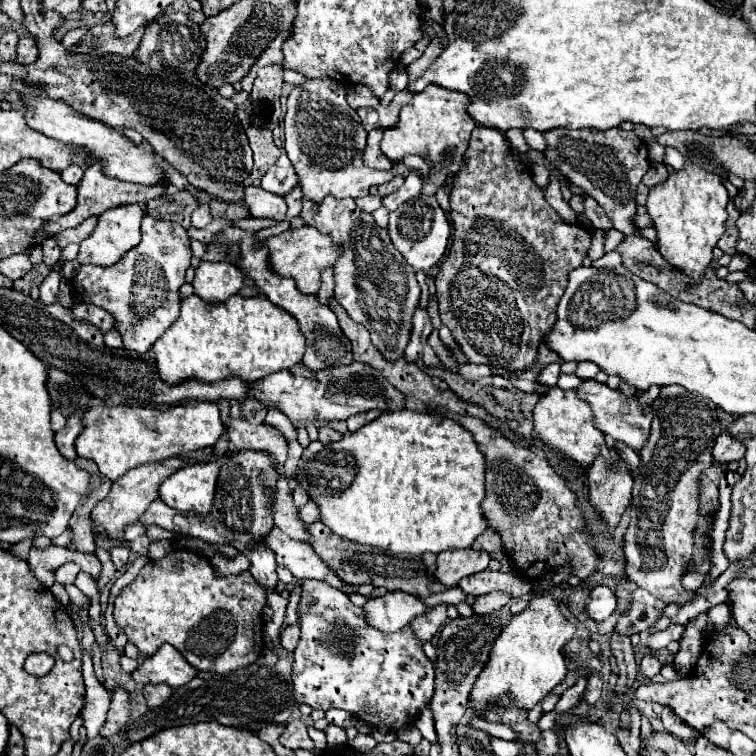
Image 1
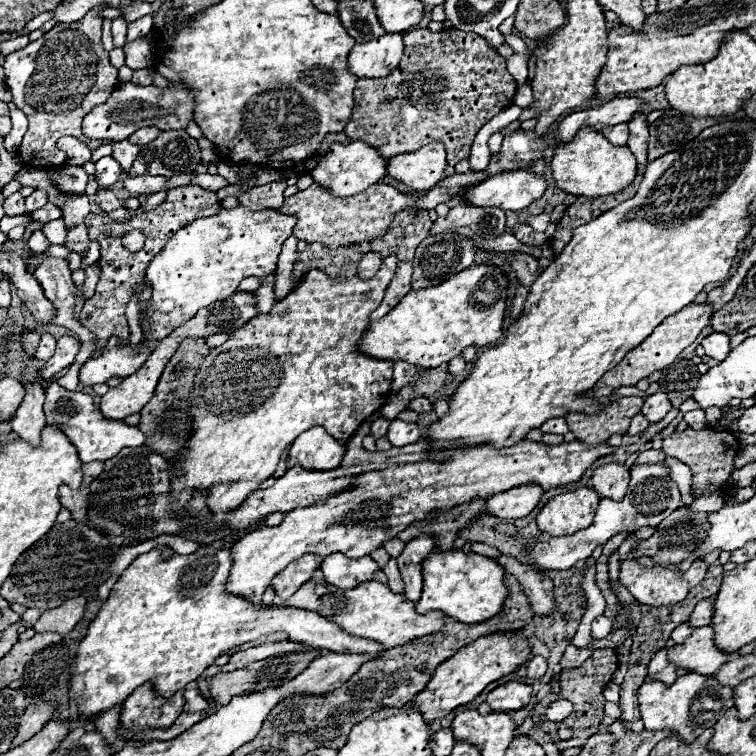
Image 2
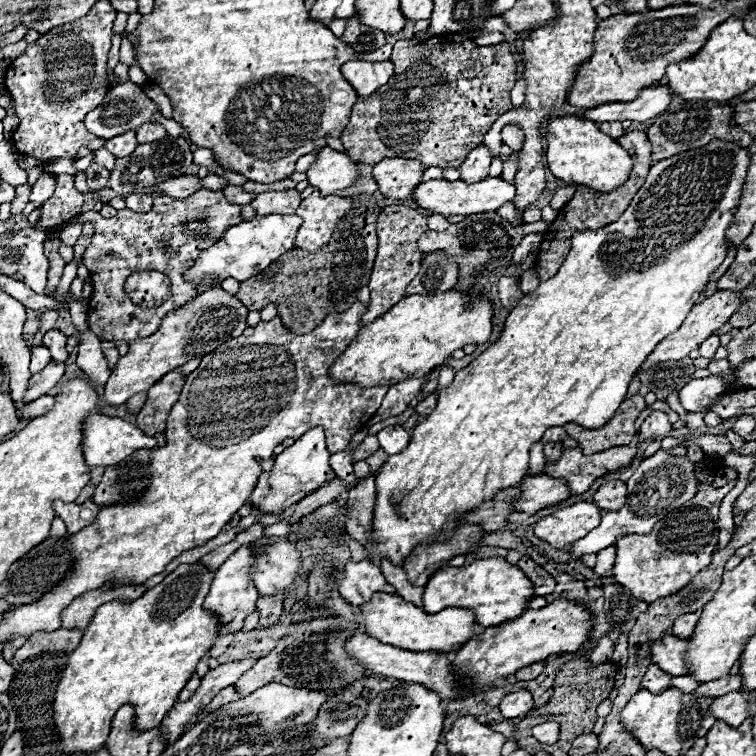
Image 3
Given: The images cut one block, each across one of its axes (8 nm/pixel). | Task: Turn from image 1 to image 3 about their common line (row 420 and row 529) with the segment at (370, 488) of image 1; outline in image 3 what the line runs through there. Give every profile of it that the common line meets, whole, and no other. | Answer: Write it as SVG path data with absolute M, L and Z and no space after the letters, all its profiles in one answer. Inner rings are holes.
M712 140L710 144L706 144L698 150L690 150L684 154L676 154L676 158L666 158L666 160L656 162L650 168L650 174L648 174L644 186L638 190L638 194L630 202L628 210L616 222L612 222L600 230L576 232L572 236L572 250L566 256L560 270L556 272L556 276L542 282L538 286L538 290L534 290L532 294L526 294L512 308L510 316L506 318L500 340L494 342L488 350L484 350L470 366L456 372L452 384L438 394L436 410L412 430L412 442L408 444L408 450L404 450L396 456L390 456L384 462L384 466L380 468L380 472L376 476L376 504L374 504L374 516L372 516L372 542L376 546L366 548L368 560L380 562L380 560L388 558L394 566L404 566L404 558L408 558L408 554L416 546L436 544L438 540L450 538L452 530L456 530L462 524L462 518L464 518L464 514L468 514L468 510L476 510L476 506L480 506L480 502L494 498L500 490L518 486L528 476L530 448L534 442L538 442L544 436L544 432L548 428L576 422L578 426L586 426L590 430L596 430L596 428L604 426L604 422L608 422L608 418L612 418L612 414L620 406L620 402L624 400L624 396L628 392L628 384L634 378L634 374L638 372L638 368L644 364L644 360L656 348L656 344L660 340L664 340L668 334L672 334L680 328L680 324L684 322L684 318L688 316L692 306L696 304L700 290L708 282L708 276L726 258L724 234L726 234L726 228L730 226L730 220L734 216L738 198L742 192L742 184L746 178L746 170L748 170L746 148L740 148L740 146L724 142L724 140Z

